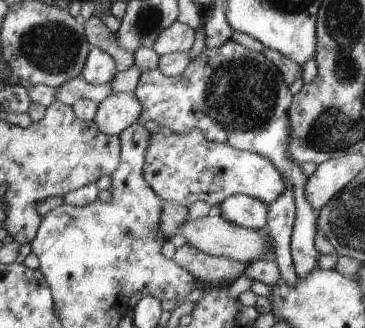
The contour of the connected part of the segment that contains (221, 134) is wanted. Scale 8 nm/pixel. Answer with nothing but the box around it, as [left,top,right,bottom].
[133,39,321,277]

